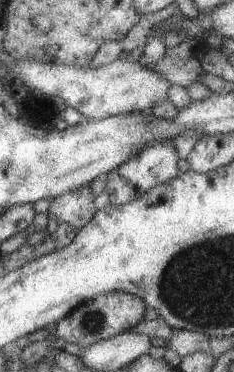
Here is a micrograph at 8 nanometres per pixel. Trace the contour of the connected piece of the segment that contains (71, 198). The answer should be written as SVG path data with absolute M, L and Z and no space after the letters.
M87 184L75 191L50 199L46 212L55 219L57 224L67 222L78 230L93 217L94 211L93 195Z

